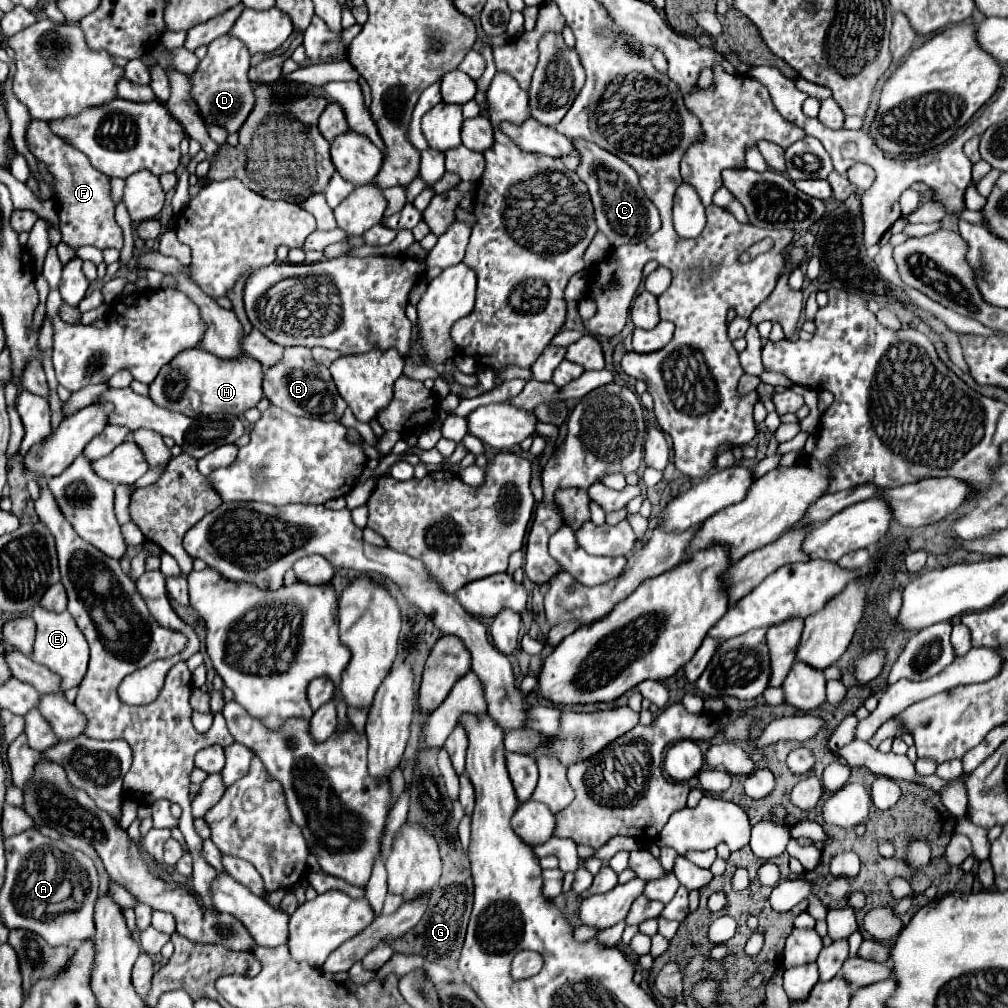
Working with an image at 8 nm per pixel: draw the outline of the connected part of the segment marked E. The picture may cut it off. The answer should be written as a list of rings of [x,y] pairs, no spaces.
[[[35,607],[33,619],[37,623],[37,637],[35,637],[31,659],[39,661],[41,665],[49,667],[53,673],[57,673],[61,677],[61,691],[67,691],[67,689],[79,685],[87,671],[89,645],[87,645],[83,633],[79,631],[79,627],[75,625],[75,619],[71,617],[71,613],[67,613],[67,611],[55,613],[55,611],[49,611],[43,607]]]

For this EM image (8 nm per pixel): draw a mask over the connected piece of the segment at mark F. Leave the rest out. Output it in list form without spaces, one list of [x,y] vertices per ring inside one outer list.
[[[33,119],[27,125],[26,144],[37,161],[41,161],[55,181],[55,209],[59,215],[59,227],[63,233],[63,241],[71,249],[79,249],[83,245],[93,245],[97,249],[123,249],[123,231],[115,221],[115,205],[109,197],[111,185],[109,177],[97,171],[87,155],[77,151],[73,145],[63,143],[45,121]]]

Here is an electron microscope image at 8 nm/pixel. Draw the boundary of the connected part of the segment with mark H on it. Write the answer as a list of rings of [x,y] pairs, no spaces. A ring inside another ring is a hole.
[[[187,349],[159,371],[155,381],[149,385],[149,397],[155,401],[155,405],[187,417],[211,413],[231,413],[239,417],[261,401],[261,383],[263,367],[249,355],[227,361],[203,349]]]

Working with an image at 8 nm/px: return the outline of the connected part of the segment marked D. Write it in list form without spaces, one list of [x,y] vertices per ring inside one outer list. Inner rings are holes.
[[[223,35],[209,45],[209,51],[199,61],[195,73],[189,75],[191,97],[199,105],[199,115],[207,125],[221,125],[227,129],[227,133],[237,133],[249,117],[255,105],[253,85],[247,75],[251,69],[249,57],[247,47],[243,47],[239,39]]]

